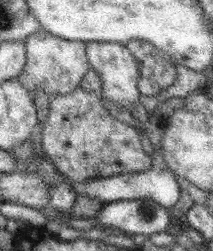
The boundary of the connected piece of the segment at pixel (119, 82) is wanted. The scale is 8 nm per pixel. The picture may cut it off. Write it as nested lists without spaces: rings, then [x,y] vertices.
[[[84,42],[84,48],[89,68],[99,76],[100,91],[97,94],[100,98],[111,101],[113,105],[120,105],[129,110],[131,105],[139,99],[137,89],[139,71],[133,55],[121,42]]]

